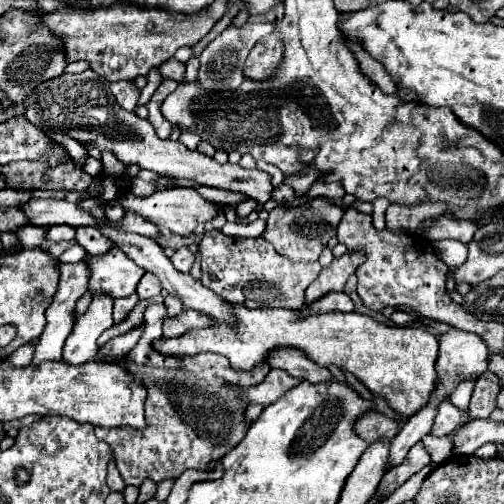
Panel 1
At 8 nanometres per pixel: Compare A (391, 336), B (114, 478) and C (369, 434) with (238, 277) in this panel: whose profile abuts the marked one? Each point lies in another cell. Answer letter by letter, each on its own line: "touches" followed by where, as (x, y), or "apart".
A: touches (264, 308)
B: apart
C: apart

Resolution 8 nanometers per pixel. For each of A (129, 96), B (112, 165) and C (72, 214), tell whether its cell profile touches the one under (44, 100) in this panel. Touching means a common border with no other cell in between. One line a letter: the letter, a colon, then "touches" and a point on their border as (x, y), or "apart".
A: touches (117, 102)
B: touches (115, 156)
C: apart

